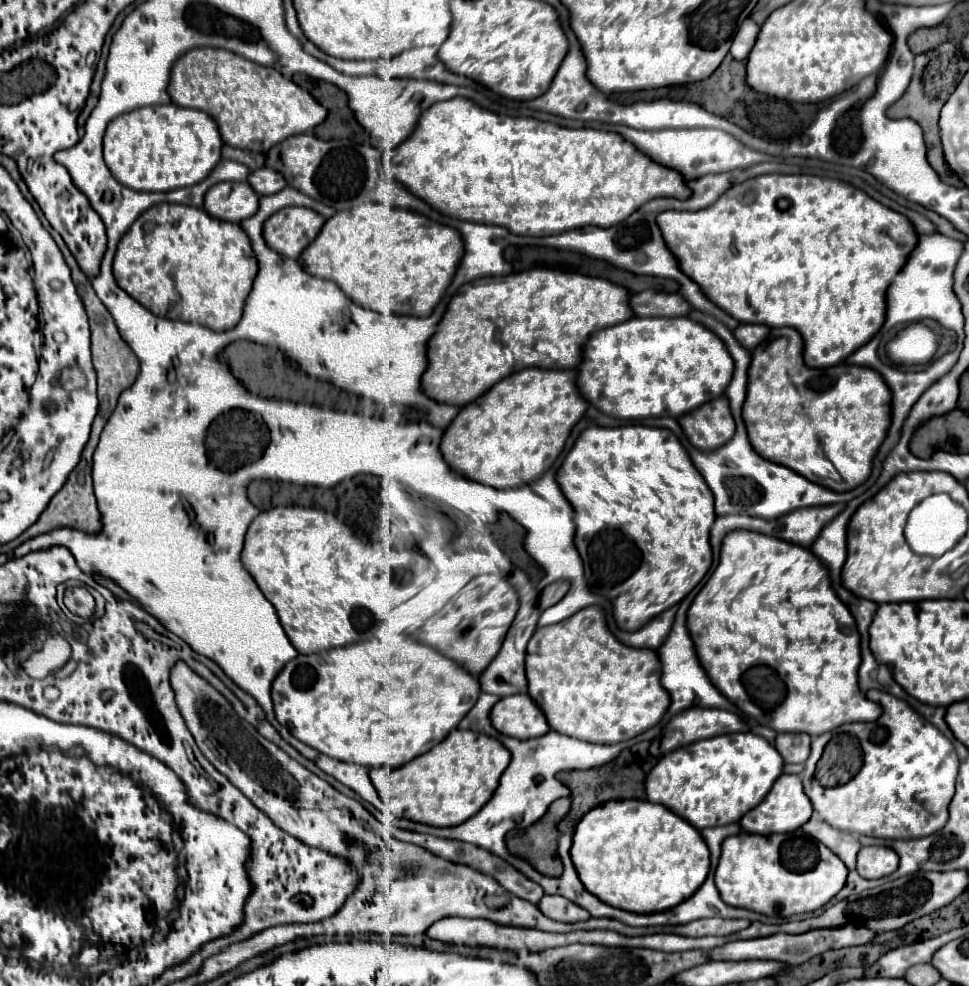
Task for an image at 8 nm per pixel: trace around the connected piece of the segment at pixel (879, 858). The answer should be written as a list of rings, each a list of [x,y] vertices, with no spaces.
[[[863,846],[857,858],[857,872],[863,878],[883,878],[897,870],[897,852],[887,846]]]

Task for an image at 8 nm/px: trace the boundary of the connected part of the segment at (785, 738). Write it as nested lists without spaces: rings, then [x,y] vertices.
[[[801,732],[791,734],[777,734],[777,752],[783,756],[787,764],[799,764],[809,758],[809,744],[811,736]]]

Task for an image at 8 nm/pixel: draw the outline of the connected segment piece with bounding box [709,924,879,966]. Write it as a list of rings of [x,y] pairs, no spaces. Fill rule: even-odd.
[[[845,924],[845,928],[819,928],[819,930],[809,930],[805,934],[773,934],[767,938],[755,938],[755,940],[739,940],[739,942],[729,942],[725,946],[719,946],[715,950],[711,950],[711,958],[713,960],[781,960],[787,964],[803,964],[809,958],[823,954],[827,950],[833,948],[845,948],[845,946],[859,946],[859,944],[867,944],[871,942],[879,932],[873,932],[871,928],[859,926],[859,924]]]

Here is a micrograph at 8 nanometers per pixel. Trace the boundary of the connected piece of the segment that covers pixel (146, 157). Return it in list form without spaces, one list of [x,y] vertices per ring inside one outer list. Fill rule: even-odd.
[[[177,104],[145,106],[109,122],[103,156],[113,176],[141,192],[169,192],[205,180],[221,160],[221,134],[209,114]]]

